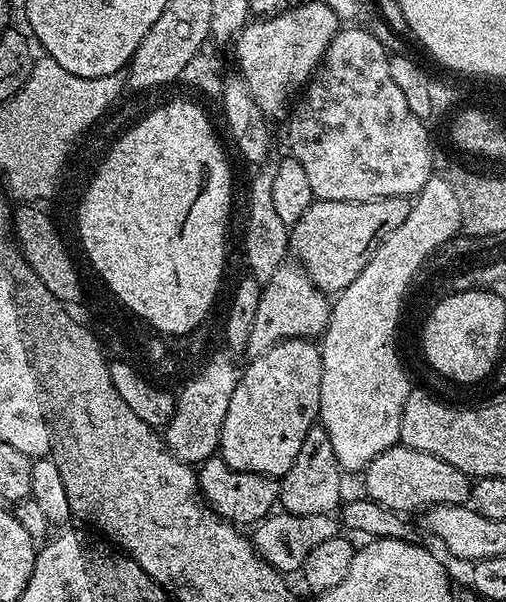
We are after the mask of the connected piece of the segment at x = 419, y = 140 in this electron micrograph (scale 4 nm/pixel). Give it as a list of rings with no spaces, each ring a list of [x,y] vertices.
[[[364,27],[356,28],[338,28],[335,39],[331,39],[316,73],[309,78],[309,84],[292,106],[293,114],[292,109],[288,114],[288,152],[295,159],[299,159],[307,180],[311,182],[313,196],[318,201],[412,198],[424,189],[435,173],[433,149],[429,146],[429,133],[425,130],[426,122],[417,117],[411,107],[407,107],[407,99],[403,99],[399,87],[391,79],[391,53],[390,50],[385,50],[386,42]]]

